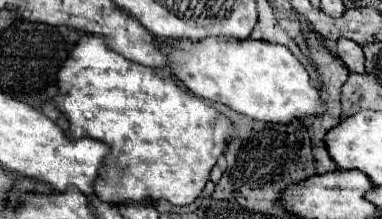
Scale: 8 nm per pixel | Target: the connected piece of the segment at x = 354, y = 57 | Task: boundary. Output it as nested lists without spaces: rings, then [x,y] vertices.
[[[340,38],[338,42],[330,42],[330,46],[336,44],[336,50],[338,50],[338,56],[348,64],[348,70],[350,72],[356,72],[356,74],[364,74],[366,68],[364,68],[364,52],[362,48],[352,42],[352,40],[346,40],[346,38]]]

